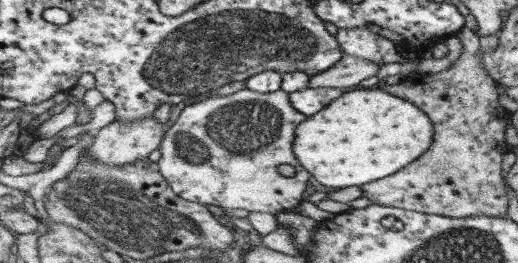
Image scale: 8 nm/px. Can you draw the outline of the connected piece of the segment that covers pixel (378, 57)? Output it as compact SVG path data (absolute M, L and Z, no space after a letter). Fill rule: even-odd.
M340 28L337 40L348 55L368 59L379 65L403 63L403 58L396 51L396 44L368 28Z

